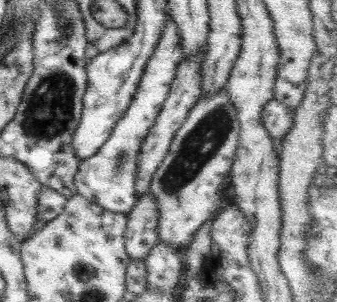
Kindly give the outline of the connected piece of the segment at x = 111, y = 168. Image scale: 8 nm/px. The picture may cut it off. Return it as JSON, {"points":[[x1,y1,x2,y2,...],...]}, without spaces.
{"points":[[167,16,164,31,156,43,156,49,144,69,143,77,138,83,136,94,128,109,114,125,108,140,104,142,97,154,82,159,74,178,77,194,101,206,104,210,127,215,136,204,136,170,141,154,142,143,148,130,154,126,159,116,161,105,170,92,171,82,176,76,176,69,184,59,184,51,180,45,178,25,171,16]]}

